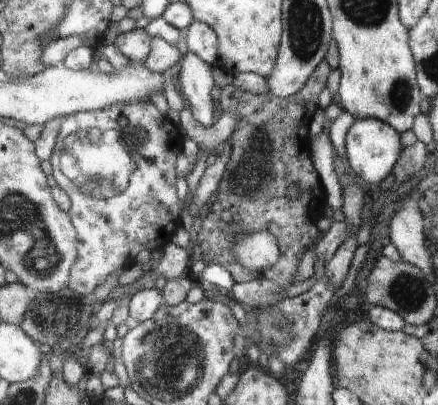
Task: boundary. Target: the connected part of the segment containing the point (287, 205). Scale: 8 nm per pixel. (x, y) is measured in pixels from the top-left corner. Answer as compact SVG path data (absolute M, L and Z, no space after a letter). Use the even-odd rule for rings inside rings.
M325 61L317 67L312 73L311 79L307 81L303 88L296 93L295 96L282 98L273 95L271 92L267 94L254 94L245 90L237 89L233 84L226 85L221 90L219 103L224 110L235 112L237 117L237 125L235 131L231 134L231 155L226 170L224 171L220 186L217 189L217 197L213 203L212 209L218 211L229 210L233 214L234 221L238 224L238 229L242 233L253 232L255 230L269 230L278 241L280 249L281 265L275 267L275 271L269 268L266 270L250 270L239 264L230 252L230 245L233 243L229 237L224 240L218 237L218 233L214 230L213 218L207 218L199 233L199 242L204 240L210 244L209 253L203 255L206 265L217 263L223 266L236 282L248 282L253 278L269 277L275 279L275 283L279 285L291 285L294 273L301 257L319 241L322 233L317 228L317 221L323 214L328 213L327 197L319 181L319 176L315 171L313 162L309 157L312 139L309 137L309 121L311 115L317 109L317 97L319 93L325 89L329 74L332 72L331 67ZM301 179L301 191L294 196L288 196L288 190L299 184Z

